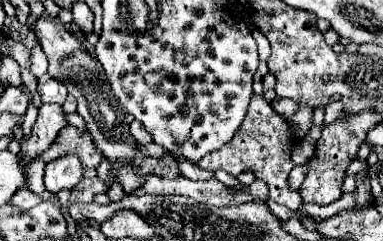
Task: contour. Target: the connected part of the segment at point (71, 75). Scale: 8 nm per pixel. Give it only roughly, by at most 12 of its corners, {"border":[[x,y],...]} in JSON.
{"border":[[60,25],[48,73],[78,101],[126,195],[146,175],[180,177],[170,153],[142,155],[84,43]]}

